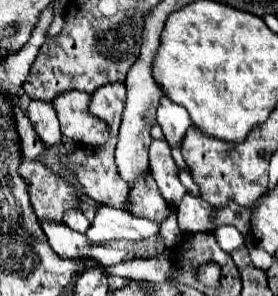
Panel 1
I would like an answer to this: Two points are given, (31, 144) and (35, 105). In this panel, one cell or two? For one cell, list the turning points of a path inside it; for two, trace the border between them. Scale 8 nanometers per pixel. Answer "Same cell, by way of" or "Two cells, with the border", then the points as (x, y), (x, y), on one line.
Two cells, with the border (25, 113), (33, 124), (38, 136), (47, 146)

